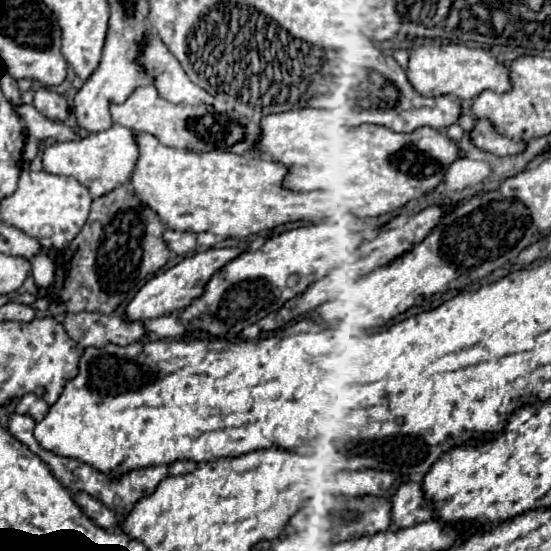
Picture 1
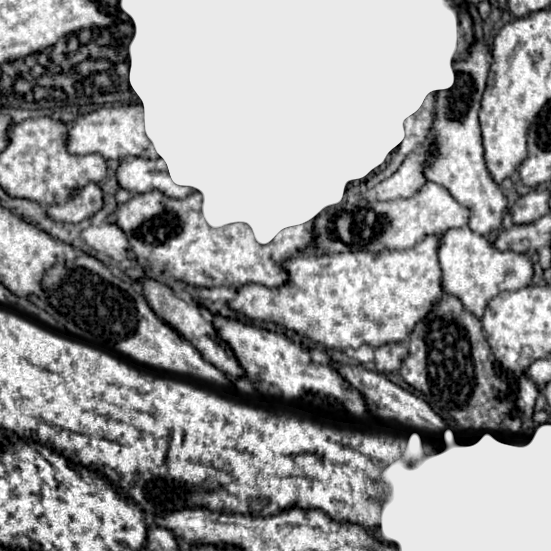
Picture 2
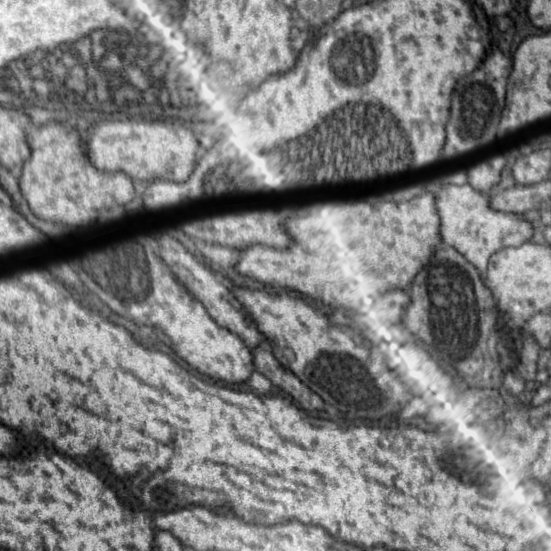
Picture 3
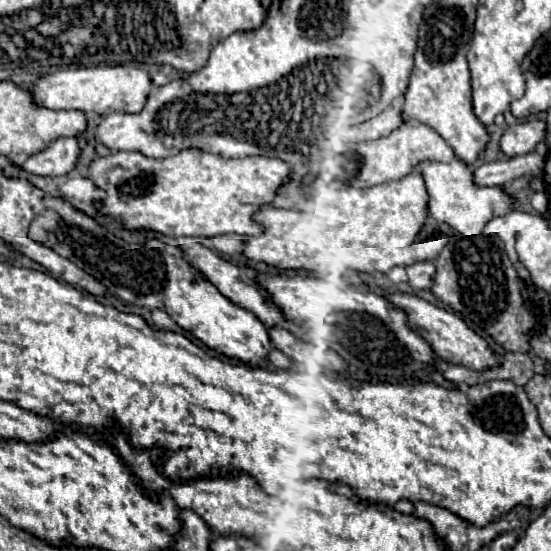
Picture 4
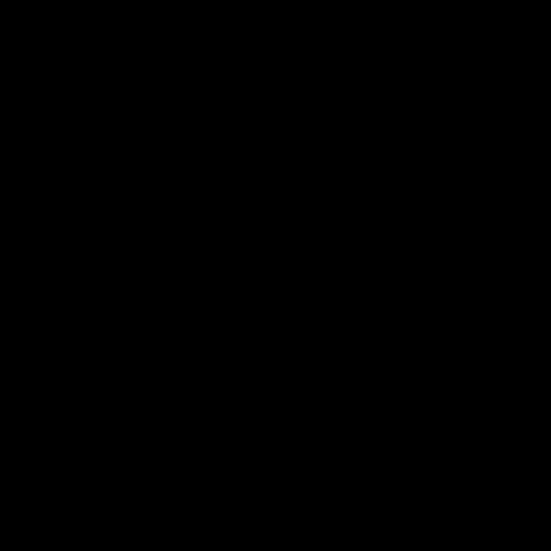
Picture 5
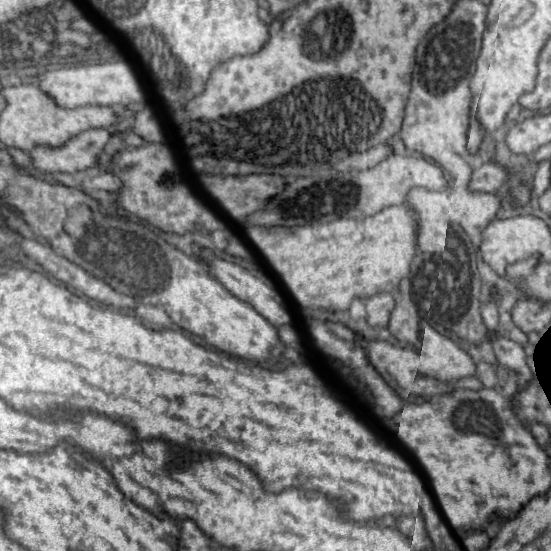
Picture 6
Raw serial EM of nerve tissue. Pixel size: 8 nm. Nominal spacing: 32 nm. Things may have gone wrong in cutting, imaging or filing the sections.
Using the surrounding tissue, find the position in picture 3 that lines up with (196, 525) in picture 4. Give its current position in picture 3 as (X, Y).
(174, 550)

